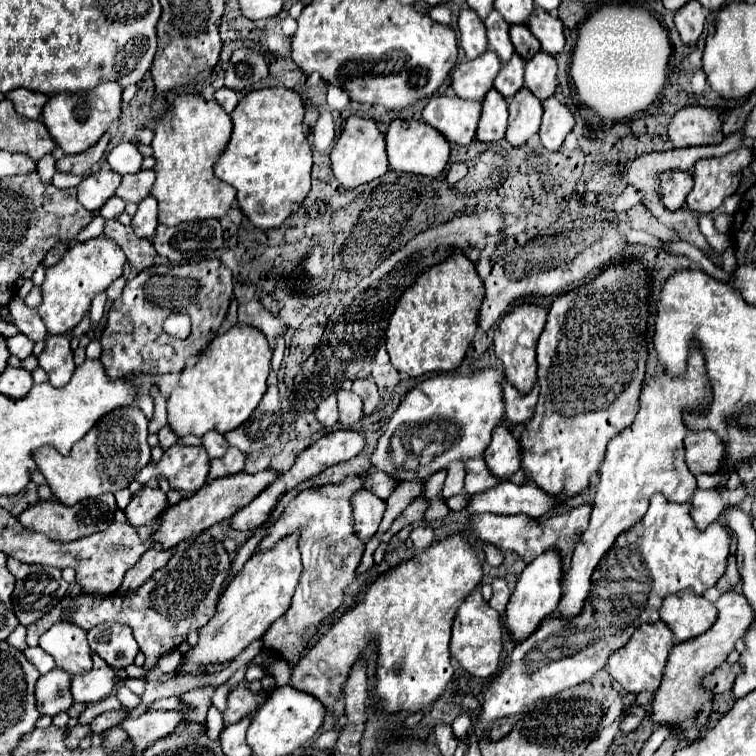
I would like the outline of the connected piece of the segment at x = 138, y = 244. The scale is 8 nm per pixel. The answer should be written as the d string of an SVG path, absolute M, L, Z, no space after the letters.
M118 219L106 221L104 235L120 245L120 249L124 251L128 263L136 271L144 271L144 269L148 269L148 267L152 267L156 263L156 251L152 247L152 241L136 237L132 227L122 225Z

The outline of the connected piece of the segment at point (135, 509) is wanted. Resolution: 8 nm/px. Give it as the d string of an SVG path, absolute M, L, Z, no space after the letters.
M140 487L138 493L134 493L132 501L124 509L126 519L132 527L148 525L150 521L156 521L166 507L166 493L162 489L150 489L150 487Z

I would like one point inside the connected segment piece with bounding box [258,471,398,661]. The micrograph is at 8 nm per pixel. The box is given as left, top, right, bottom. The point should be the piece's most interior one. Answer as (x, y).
(330, 551)

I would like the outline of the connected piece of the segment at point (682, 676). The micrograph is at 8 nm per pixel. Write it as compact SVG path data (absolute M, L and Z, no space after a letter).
M736 591L724 593L716 601L716 609L718 609L718 619L706 633L702 633L696 639L688 639L688 641L674 645L674 649L670 651L668 663L666 663L662 685L654 693L654 701L650 709L652 721L658 725L668 725L672 729L672 735L678 737L678 741L692 743L706 729L708 719L714 711L712 707L714 695L712 691L702 687L702 679L710 675L720 663L724 663L724 659L734 649L736 639L740 639L746 633L746 629L750 627L754 619L754 611L748 605L746 597Z

